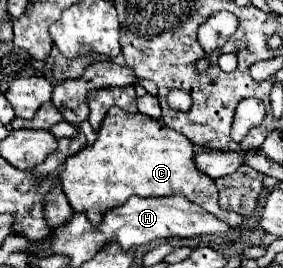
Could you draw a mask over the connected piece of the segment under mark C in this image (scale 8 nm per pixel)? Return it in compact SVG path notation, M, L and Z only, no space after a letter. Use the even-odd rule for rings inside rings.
M118 106L108 110L98 130L96 142L66 158L60 172L60 182L72 210L84 214L94 228L100 226L108 210L118 208L130 196L154 198L182 194L232 228L237 228L244 220L242 215L220 208L214 180L198 172L194 166L194 150L188 138L174 132L172 128L166 128L158 120L152 120L144 114L124 112Z

